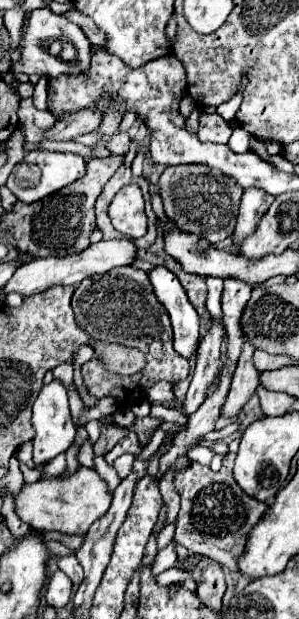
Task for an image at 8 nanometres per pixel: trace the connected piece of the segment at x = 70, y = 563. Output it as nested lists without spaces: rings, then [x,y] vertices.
[[[74,554],[62,556],[62,558],[58,560],[58,568],[72,580],[74,586],[80,586],[80,582],[82,582],[82,566],[80,566],[80,562],[74,558]]]

